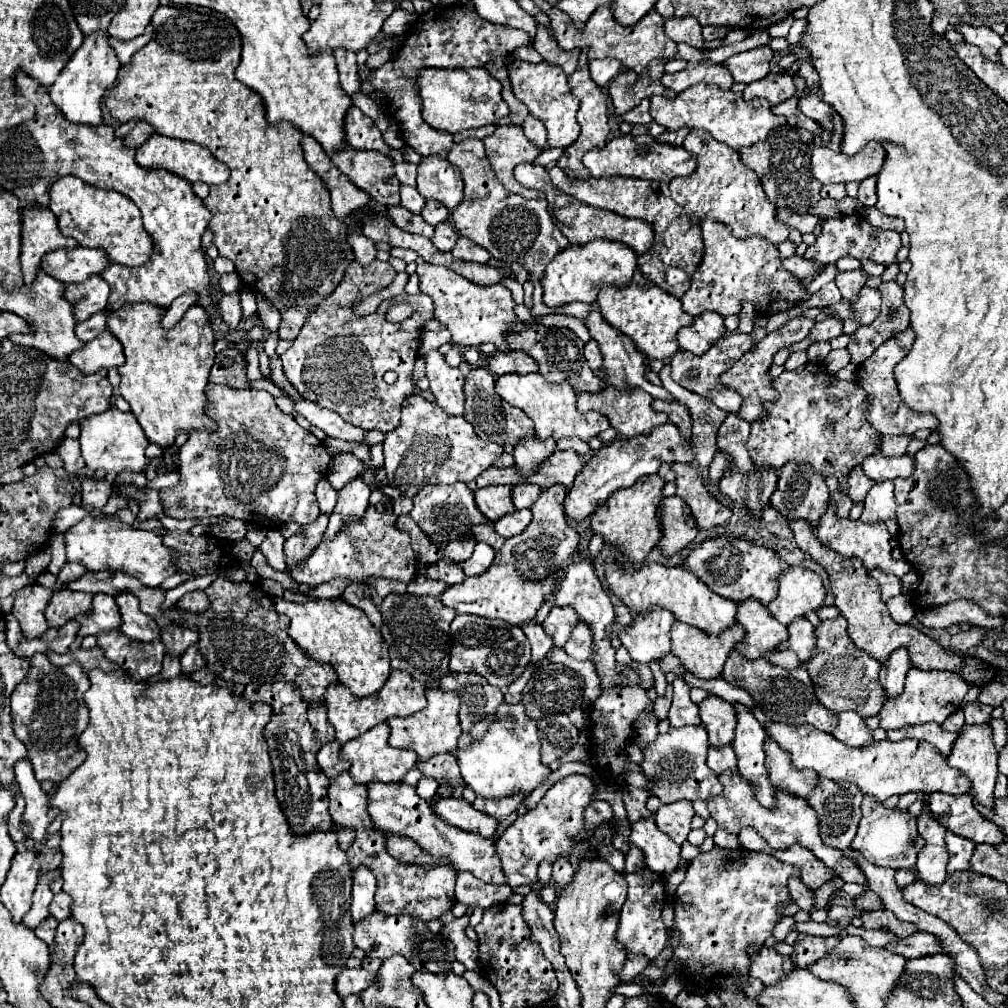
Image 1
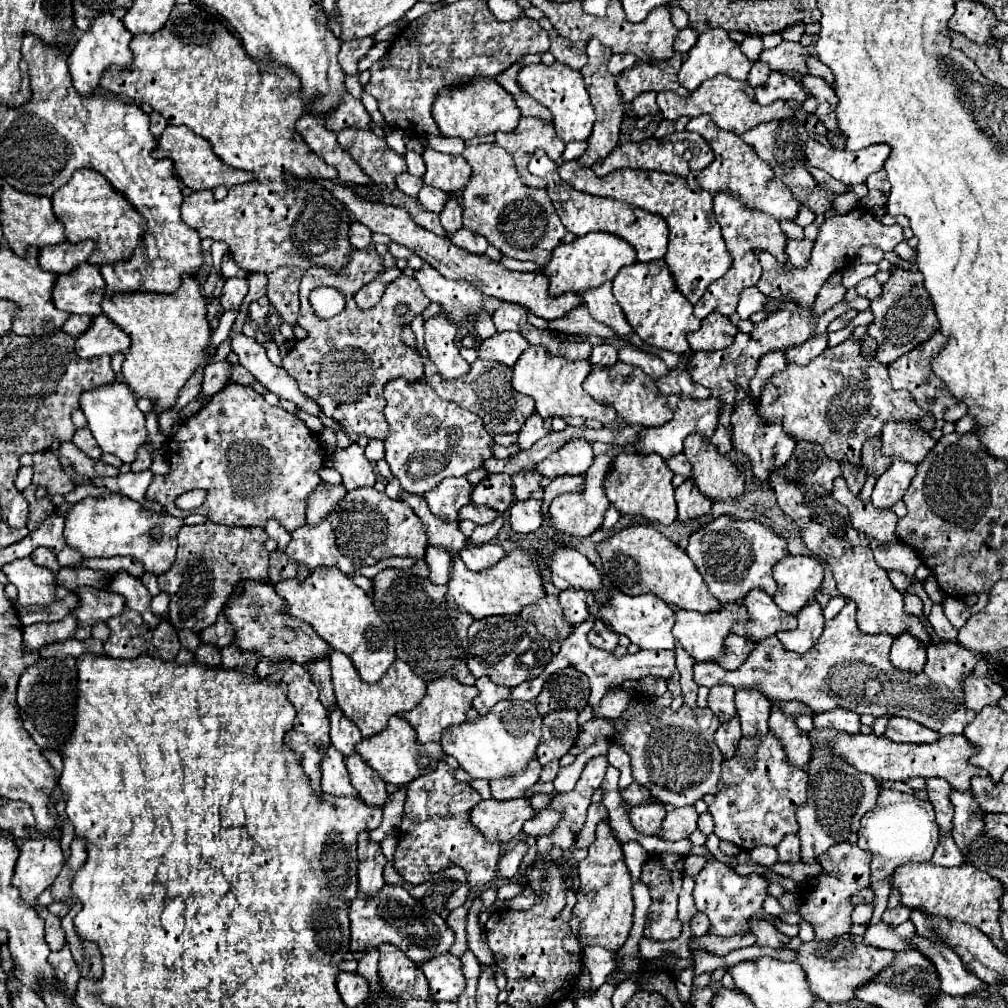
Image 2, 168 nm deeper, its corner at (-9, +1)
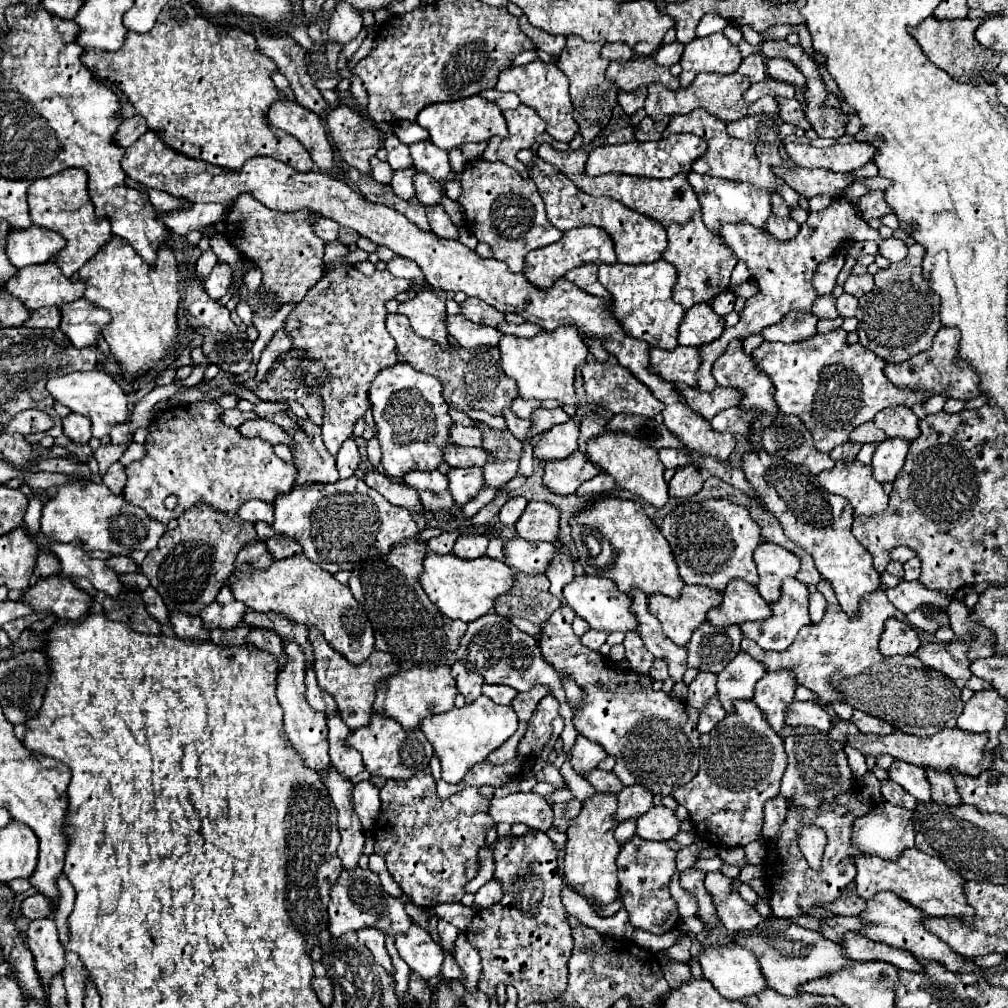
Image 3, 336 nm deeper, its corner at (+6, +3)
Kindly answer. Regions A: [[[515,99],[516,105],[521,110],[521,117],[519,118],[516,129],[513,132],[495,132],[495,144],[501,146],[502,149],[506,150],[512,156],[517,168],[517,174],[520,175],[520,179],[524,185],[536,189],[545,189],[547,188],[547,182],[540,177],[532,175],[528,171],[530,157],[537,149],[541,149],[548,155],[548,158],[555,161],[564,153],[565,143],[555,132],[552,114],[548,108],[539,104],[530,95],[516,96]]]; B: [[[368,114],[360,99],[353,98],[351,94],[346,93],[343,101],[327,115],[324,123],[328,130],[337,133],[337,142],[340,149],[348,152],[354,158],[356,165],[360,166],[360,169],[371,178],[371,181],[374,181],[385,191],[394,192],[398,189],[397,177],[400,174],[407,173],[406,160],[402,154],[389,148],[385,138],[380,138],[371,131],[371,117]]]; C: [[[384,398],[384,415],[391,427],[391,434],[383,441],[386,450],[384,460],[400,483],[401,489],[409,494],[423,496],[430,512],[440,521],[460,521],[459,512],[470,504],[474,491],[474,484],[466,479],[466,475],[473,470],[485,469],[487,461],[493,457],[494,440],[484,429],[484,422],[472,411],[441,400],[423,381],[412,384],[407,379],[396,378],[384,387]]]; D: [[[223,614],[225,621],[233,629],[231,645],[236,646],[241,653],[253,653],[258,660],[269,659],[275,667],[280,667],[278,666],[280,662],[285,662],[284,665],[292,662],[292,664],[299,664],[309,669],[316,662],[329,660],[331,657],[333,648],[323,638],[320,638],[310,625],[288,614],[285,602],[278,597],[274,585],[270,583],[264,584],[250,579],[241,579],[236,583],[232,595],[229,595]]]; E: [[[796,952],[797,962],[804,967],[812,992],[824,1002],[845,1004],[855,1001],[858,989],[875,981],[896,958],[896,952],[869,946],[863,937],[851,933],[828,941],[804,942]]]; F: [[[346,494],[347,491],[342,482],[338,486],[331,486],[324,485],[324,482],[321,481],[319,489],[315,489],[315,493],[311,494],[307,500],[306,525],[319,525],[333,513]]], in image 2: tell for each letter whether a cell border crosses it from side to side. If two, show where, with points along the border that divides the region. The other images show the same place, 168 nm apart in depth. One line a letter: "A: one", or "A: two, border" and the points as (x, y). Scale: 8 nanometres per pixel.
A: two, border (521, 117), (531, 116), (552, 123)
B: two, border (370, 131), (348, 127), (337, 133)
C: two, border (465, 477), (445, 477), (422, 495)
D: one
E: one
F: one

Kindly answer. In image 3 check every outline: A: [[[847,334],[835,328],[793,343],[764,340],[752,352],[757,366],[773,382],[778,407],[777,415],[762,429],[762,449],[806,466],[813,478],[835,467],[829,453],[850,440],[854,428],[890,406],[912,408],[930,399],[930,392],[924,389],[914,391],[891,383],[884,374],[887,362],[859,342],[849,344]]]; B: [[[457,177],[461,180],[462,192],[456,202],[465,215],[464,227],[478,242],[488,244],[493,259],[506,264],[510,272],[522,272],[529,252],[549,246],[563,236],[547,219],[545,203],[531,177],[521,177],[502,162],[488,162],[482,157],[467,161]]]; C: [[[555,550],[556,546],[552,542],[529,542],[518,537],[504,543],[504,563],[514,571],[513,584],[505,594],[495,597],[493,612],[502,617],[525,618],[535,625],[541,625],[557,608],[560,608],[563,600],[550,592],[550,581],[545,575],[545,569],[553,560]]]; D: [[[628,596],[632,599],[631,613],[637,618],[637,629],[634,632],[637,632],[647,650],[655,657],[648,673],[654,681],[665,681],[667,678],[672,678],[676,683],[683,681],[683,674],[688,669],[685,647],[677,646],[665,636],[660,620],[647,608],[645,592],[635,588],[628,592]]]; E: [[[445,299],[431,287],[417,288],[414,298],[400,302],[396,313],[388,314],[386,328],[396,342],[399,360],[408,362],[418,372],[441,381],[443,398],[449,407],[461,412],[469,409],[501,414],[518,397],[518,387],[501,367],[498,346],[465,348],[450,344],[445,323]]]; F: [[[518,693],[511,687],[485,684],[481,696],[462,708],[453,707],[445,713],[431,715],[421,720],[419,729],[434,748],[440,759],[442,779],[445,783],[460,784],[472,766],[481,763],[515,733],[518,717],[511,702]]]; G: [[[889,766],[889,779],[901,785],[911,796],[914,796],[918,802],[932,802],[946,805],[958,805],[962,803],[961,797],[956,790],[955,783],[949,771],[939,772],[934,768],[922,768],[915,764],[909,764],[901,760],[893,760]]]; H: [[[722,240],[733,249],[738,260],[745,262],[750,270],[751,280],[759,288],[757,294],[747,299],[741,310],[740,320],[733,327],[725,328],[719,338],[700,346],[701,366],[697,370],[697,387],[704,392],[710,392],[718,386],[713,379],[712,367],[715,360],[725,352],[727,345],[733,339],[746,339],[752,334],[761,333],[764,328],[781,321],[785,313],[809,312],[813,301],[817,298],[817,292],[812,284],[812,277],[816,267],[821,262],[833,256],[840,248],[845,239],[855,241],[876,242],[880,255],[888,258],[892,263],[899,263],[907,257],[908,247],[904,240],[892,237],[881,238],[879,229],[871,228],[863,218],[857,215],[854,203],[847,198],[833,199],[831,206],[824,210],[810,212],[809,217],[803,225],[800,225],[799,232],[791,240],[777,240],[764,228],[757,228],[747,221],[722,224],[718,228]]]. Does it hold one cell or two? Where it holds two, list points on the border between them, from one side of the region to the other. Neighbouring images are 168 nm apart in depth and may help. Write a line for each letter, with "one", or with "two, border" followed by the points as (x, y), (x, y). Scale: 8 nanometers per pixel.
A: two, border (778, 411), (796, 414), (810, 433), (813, 443), (821, 451), (828, 453)
B: one
C: two, border (514, 572), (529, 572), (544, 573)
D: two, border (655, 657), (660, 657), (666, 661), (667, 672), (670, 677)
E: two, border (396, 314), (403, 315), (410, 327), (419, 335), (430, 338), (442, 346), (451, 344)
F: two, border (482, 693), (495, 703), (510, 705)
G: two, border (925, 769), (929, 785), (931, 801)
H: one

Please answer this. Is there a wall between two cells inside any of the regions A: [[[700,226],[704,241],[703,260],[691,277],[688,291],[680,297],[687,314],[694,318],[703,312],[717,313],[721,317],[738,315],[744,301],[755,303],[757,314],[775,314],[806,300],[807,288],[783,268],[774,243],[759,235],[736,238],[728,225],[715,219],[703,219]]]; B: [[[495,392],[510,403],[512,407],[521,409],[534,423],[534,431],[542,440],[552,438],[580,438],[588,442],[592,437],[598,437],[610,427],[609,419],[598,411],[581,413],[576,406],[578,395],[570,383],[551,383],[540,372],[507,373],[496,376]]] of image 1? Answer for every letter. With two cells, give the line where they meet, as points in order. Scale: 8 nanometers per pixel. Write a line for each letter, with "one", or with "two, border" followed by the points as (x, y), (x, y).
A: one
B: one

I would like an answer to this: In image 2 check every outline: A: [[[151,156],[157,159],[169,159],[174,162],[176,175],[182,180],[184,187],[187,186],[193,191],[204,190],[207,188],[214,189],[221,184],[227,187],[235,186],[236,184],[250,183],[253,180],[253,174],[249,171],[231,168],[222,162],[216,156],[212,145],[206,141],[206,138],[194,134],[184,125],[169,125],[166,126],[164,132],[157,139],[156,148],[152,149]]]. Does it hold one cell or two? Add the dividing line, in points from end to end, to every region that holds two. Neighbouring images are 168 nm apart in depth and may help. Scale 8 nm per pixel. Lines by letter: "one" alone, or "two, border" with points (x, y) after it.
A: one

